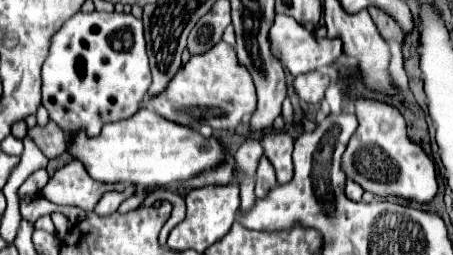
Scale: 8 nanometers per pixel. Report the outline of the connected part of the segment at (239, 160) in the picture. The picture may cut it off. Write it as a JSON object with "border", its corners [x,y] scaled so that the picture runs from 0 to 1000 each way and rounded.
{"border":[[[547,537],[512,624],[512,639],[521,647],[521,718],[530,725],[534,820],[552,820],[556,788],[565,788],[561,694],[565,694],[565,647],[574,616],[578,616],[578,569],[561,537]]]}

